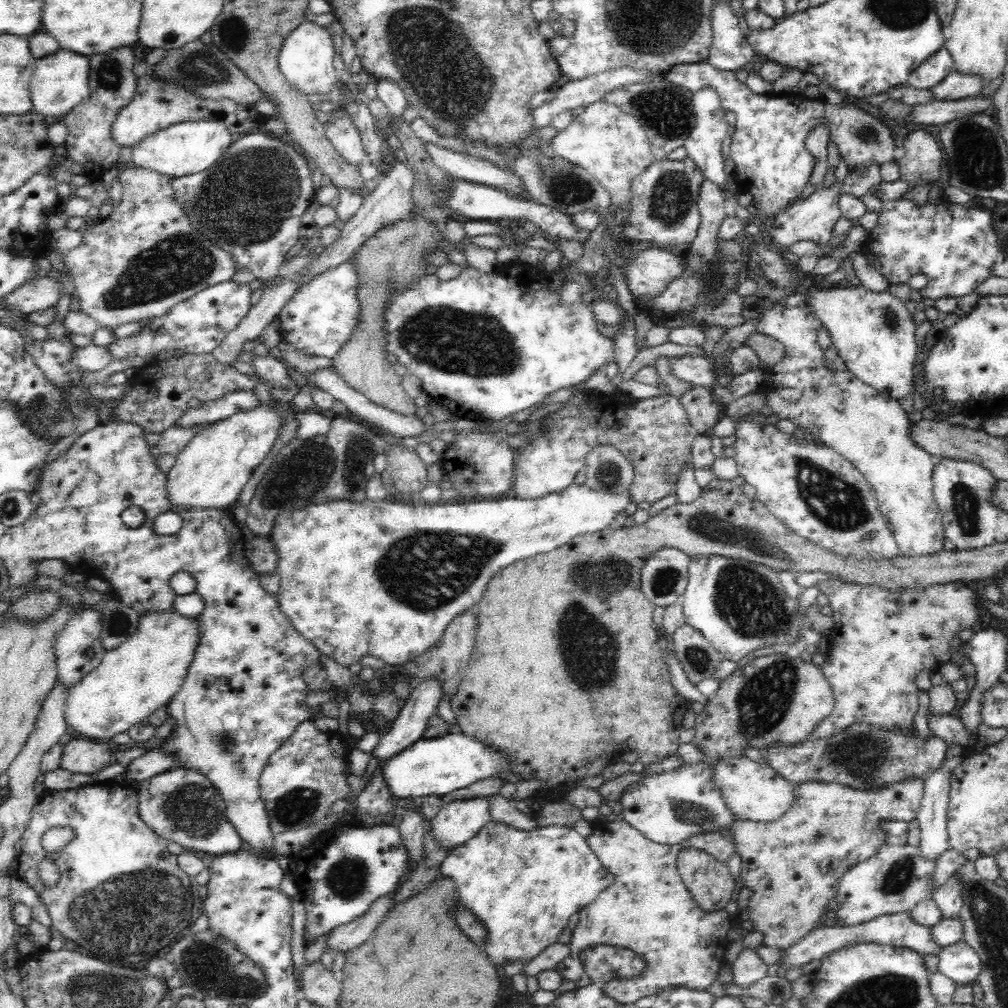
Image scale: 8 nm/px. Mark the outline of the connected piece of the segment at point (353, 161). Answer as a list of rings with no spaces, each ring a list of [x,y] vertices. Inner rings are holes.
[[[337,121],[326,126],[327,138],[334,151],[352,167],[366,162],[365,149],[358,130],[352,121]]]

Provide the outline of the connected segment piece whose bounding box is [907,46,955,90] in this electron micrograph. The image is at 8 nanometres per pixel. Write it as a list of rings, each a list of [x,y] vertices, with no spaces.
[[[941,46],[928,60],[925,60],[908,78],[907,86],[926,90],[938,86],[954,71],[954,59],[946,46]]]

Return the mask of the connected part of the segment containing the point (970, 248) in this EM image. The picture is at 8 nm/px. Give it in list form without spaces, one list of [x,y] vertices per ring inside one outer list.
[[[909,196],[897,200],[884,198],[883,210],[879,216],[880,223],[878,228],[869,234],[862,255],[888,279],[889,284],[906,284],[912,276],[924,274],[928,278],[928,283],[919,291],[924,299],[936,300],[966,296],[992,276],[992,266],[997,262],[1000,249],[995,228],[991,224],[990,211],[981,205],[971,203],[966,206],[956,204],[957,207],[948,213],[944,207],[946,202],[947,200],[943,198],[938,207],[933,207],[928,202],[923,207],[917,207]]]

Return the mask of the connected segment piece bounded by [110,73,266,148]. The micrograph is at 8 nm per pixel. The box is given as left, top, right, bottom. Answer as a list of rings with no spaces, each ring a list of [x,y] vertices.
[[[149,73],[135,75],[136,92],[133,94],[132,102],[118,110],[114,122],[110,125],[110,137],[120,148],[136,147],[144,138],[155,134],[160,130],[169,128],[180,122],[196,122],[196,120],[224,120],[224,125],[233,135],[242,135],[250,130],[257,130],[260,124],[264,124],[266,118],[258,115],[253,106],[238,105],[227,98],[220,101],[202,100],[197,96],[188,94],[179,86],[163,84],[153,80]]]

